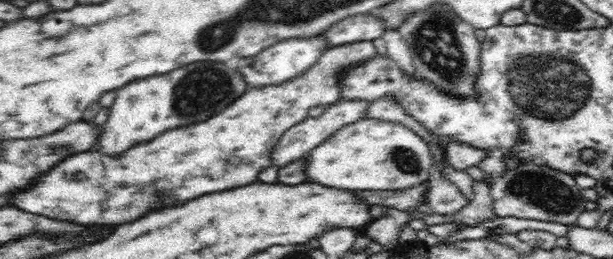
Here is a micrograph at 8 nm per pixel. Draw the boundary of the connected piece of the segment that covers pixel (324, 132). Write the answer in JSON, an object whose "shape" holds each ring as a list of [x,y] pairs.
{"shape":[[[340,100],[337,104],[330,106],[320,117],[307,117],[303,122],[296,124],[283,133],[283,136],[278,140],[276,147],[271,149],[271,163],[275,168],[285,168],[293,162],[298,162],[299,158],[307,156],[310,150],[315,146],[319,146],[325,138],[329,138],[337,129],[346,124],[357,122],[364,118],[365,113],[372,106],[369,103],[347,102]]]}

